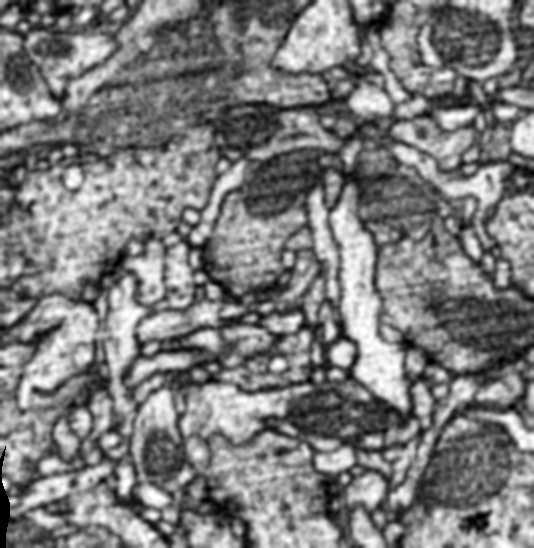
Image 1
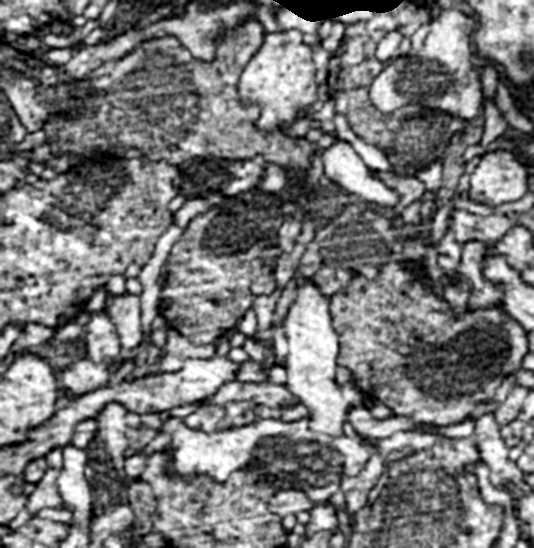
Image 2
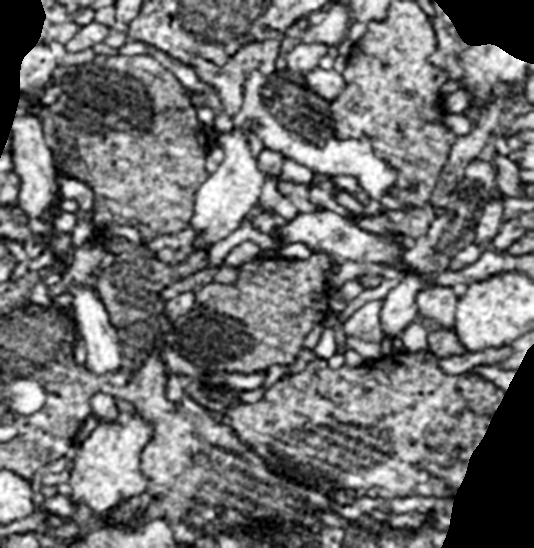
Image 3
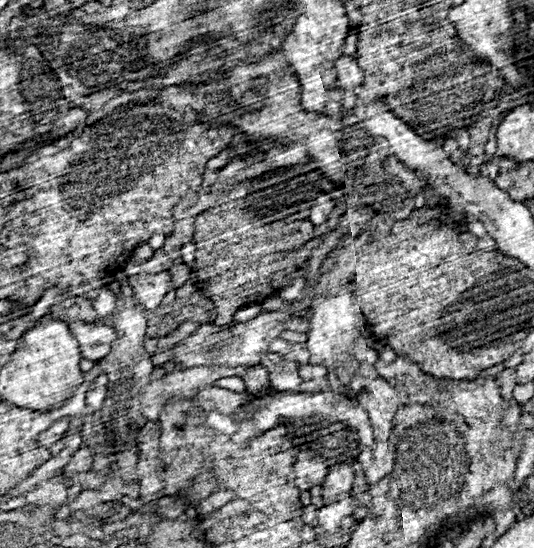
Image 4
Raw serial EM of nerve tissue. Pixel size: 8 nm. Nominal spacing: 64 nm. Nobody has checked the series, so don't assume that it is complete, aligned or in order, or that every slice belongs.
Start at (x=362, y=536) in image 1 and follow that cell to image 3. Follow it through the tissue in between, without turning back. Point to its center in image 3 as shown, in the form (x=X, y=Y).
(x=329, y=34)

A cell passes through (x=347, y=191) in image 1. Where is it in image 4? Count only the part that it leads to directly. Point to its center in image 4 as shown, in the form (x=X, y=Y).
(x=334, y=323)

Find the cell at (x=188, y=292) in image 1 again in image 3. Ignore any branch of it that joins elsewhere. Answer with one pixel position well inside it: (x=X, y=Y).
(x=364, y=324)

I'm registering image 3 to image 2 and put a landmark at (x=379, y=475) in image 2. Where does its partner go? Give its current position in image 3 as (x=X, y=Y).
(x=238, y=55)

